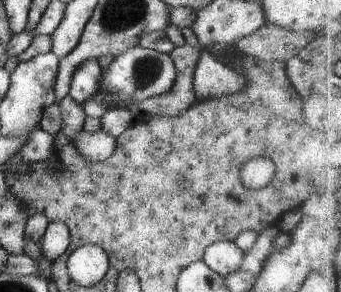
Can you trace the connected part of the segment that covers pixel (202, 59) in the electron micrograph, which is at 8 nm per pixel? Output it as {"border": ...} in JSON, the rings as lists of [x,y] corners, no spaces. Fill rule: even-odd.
{"border":[[[202,49],[192,73],[192,93],[196,101],[237,93],[246,85],[246,77],[239,71],[220,64],[207,50]]]}

